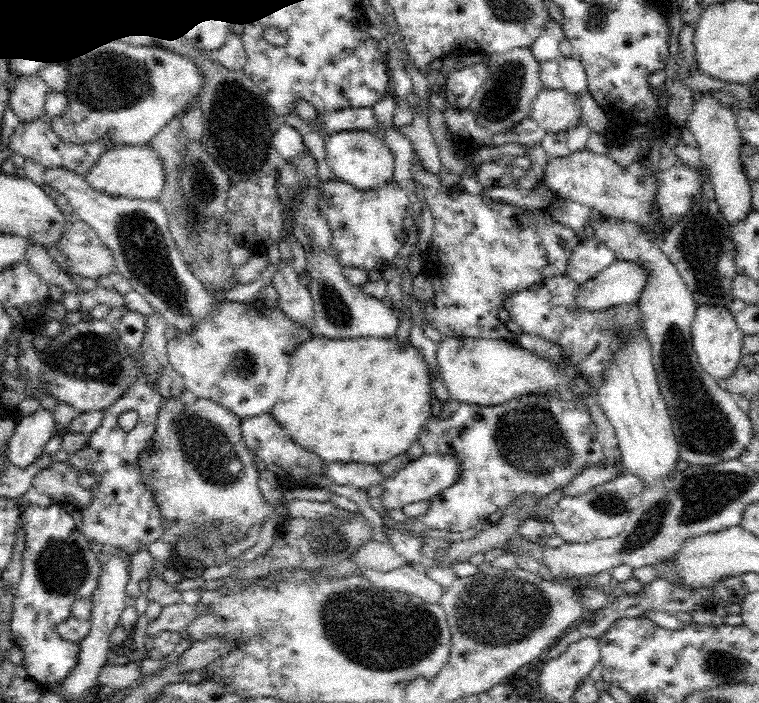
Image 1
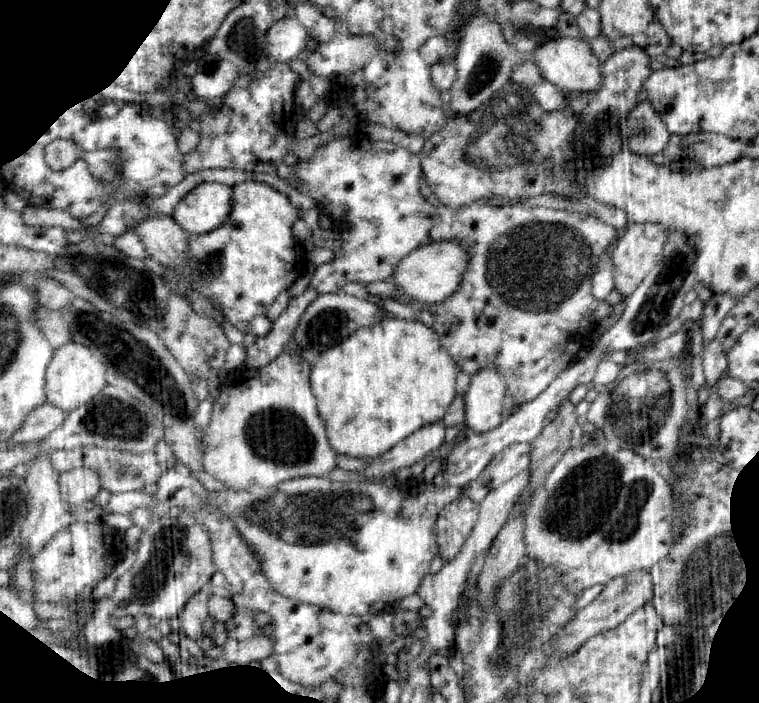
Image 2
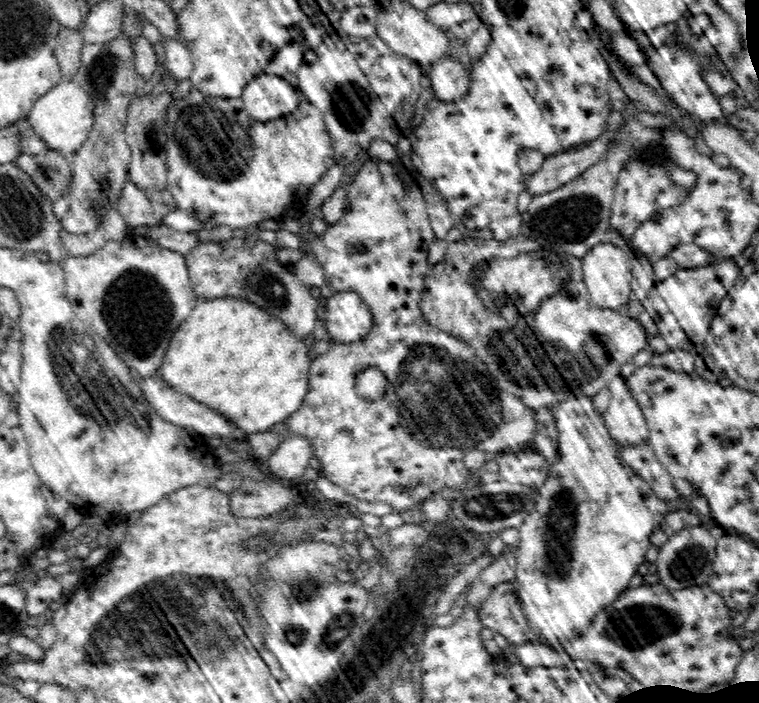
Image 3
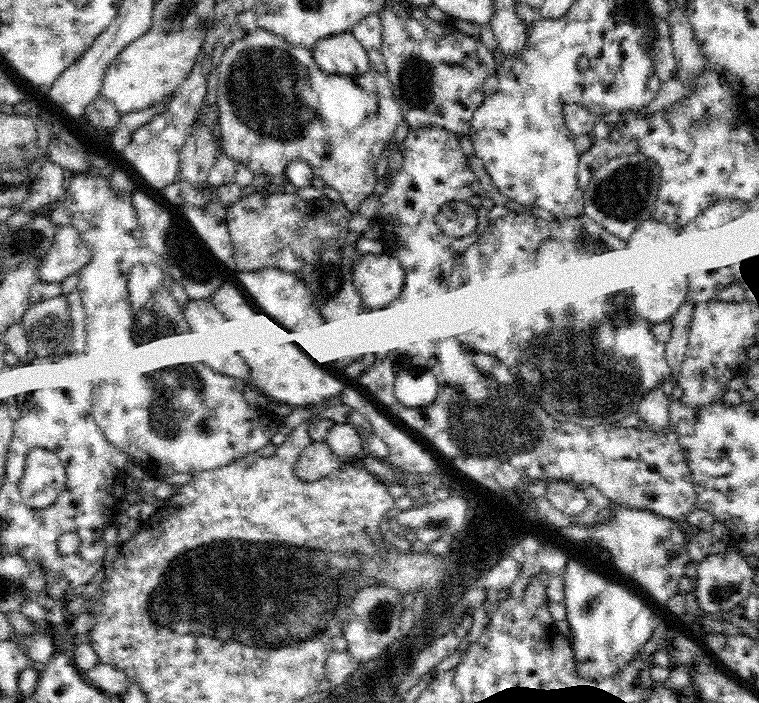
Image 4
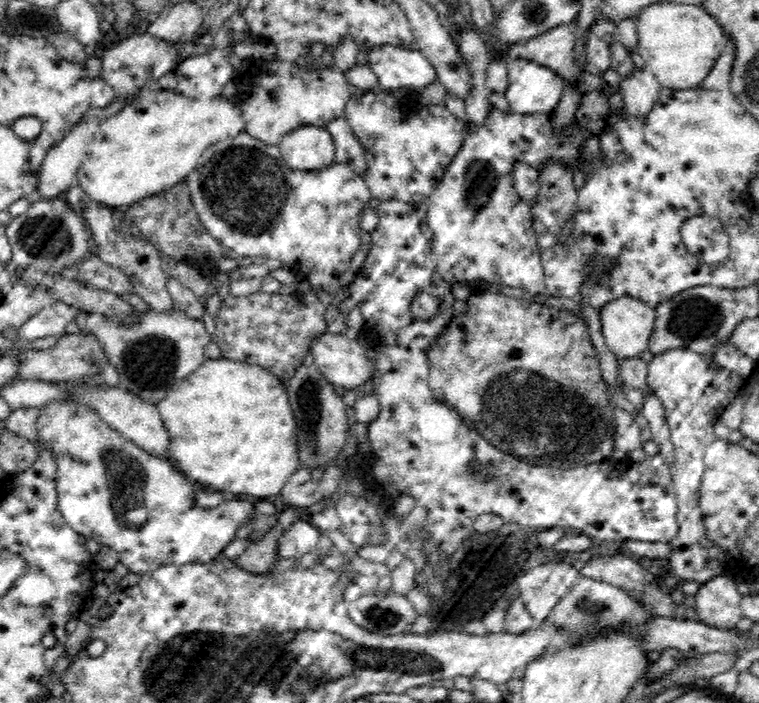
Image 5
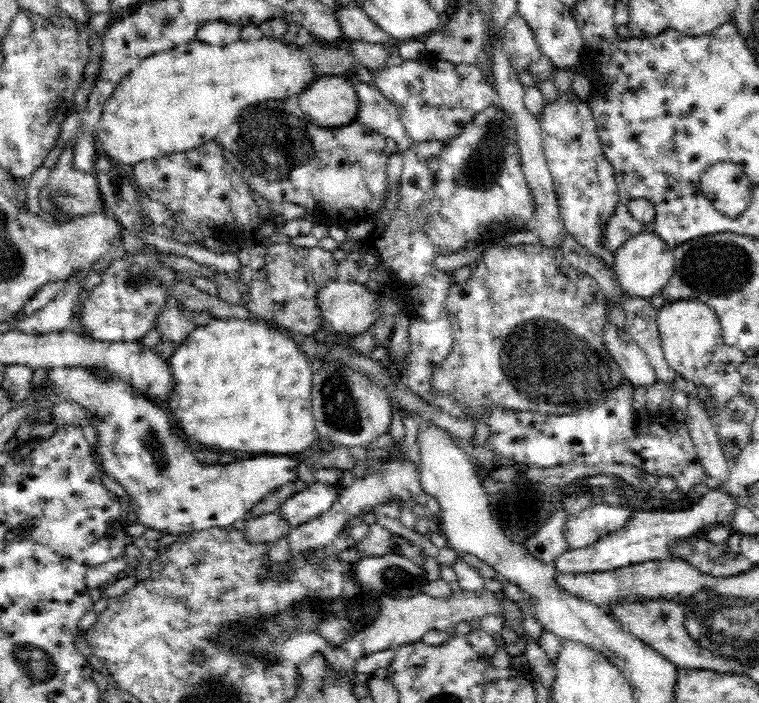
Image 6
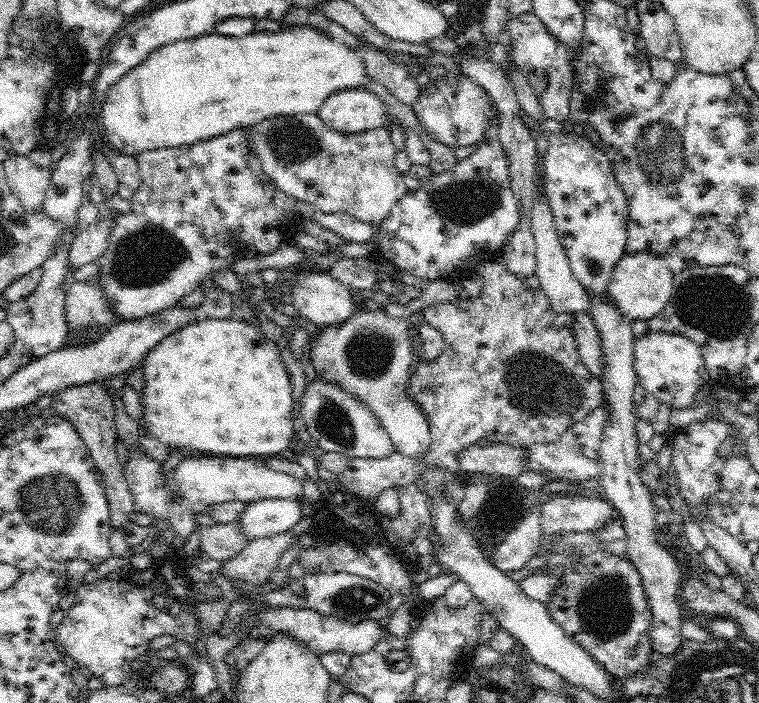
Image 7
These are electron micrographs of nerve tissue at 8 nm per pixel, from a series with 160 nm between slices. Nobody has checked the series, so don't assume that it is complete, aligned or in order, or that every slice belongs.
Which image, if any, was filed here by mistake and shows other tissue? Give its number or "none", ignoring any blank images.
none

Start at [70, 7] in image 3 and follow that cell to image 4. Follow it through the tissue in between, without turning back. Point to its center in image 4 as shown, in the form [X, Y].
[78, 86]

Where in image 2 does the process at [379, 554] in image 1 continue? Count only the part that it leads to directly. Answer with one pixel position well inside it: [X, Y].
[508, 464]

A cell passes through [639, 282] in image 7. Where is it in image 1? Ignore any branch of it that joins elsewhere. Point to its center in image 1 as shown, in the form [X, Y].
[717, 342]

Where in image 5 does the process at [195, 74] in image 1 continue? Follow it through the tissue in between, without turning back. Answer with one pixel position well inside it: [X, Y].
[20, 77]

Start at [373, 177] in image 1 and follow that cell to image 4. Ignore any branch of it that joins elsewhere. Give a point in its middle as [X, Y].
[342, 55]

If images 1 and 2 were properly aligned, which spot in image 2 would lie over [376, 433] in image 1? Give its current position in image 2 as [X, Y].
[424, 377]

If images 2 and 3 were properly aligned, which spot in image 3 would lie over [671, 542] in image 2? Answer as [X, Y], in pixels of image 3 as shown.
[322, 677]

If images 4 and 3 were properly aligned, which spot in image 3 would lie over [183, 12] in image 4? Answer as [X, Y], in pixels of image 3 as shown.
[118, 61]

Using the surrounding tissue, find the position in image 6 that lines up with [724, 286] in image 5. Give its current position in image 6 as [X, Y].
[745, 229]

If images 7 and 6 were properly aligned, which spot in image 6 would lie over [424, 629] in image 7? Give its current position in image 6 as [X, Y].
[451, 616]

